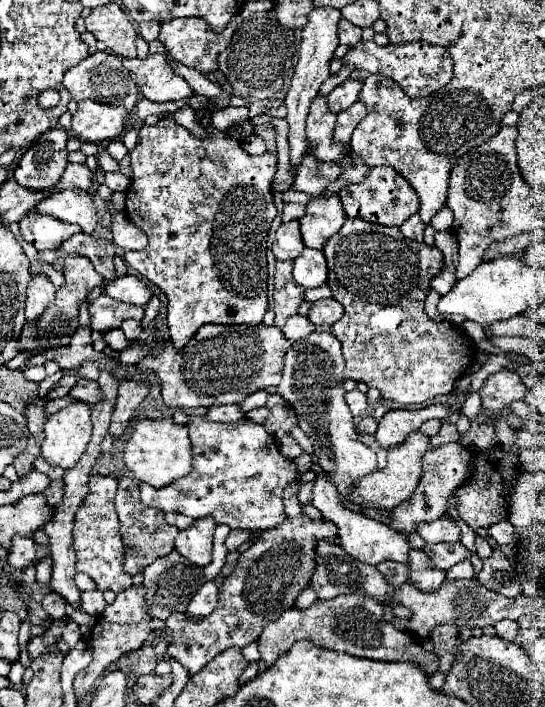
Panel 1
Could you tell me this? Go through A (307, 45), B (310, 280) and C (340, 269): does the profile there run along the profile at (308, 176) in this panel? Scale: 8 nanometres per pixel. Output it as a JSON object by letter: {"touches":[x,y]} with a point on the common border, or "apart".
{"A":{"touches":[301,159]},"B":"apart","C":"apart"}

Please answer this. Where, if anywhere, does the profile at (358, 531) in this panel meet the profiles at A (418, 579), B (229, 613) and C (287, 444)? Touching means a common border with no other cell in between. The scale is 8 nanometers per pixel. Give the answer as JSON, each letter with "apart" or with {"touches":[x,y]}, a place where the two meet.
{"A":{"touches":[408,555]},"B":{"touches":[335,524]},"C":"apart"}

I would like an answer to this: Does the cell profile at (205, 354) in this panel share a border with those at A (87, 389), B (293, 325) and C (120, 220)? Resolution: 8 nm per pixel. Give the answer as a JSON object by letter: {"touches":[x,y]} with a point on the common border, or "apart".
{"A":"apart","B":{"touches":[284,336]},"C":"apart"}

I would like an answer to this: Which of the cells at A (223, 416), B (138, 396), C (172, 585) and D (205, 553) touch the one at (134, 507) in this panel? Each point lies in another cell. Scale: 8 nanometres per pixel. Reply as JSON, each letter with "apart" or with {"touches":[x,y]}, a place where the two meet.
{"A":"apart","B":"apart","C":{"touches":[157,559]},"D":{"touches":[175,539]}}

